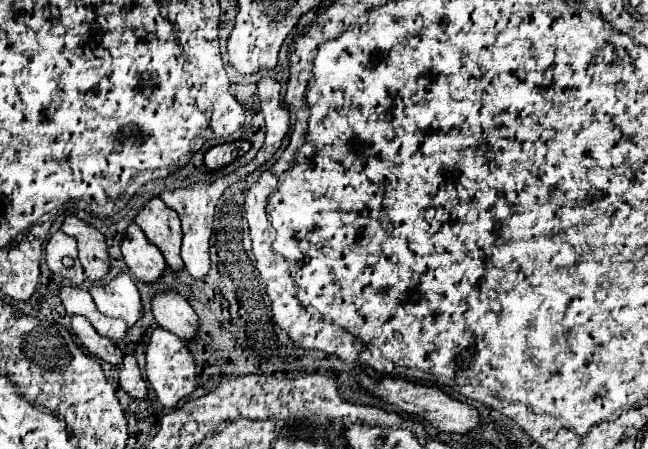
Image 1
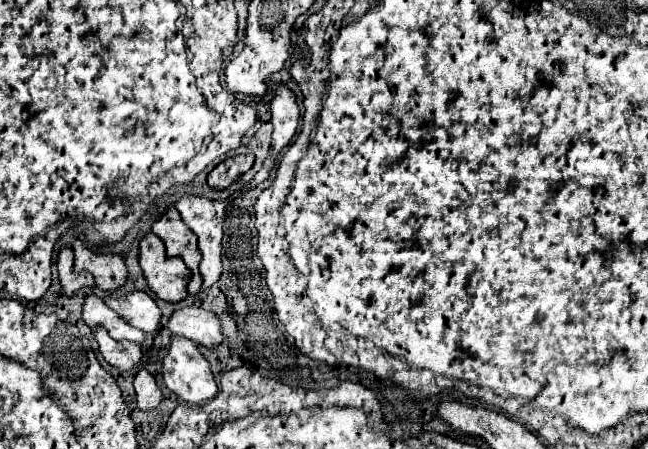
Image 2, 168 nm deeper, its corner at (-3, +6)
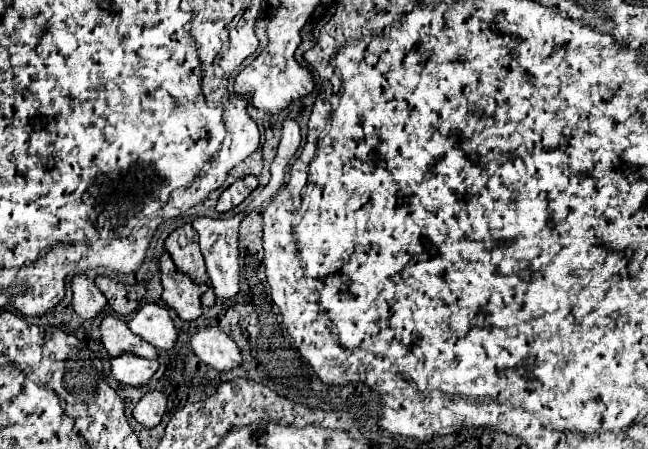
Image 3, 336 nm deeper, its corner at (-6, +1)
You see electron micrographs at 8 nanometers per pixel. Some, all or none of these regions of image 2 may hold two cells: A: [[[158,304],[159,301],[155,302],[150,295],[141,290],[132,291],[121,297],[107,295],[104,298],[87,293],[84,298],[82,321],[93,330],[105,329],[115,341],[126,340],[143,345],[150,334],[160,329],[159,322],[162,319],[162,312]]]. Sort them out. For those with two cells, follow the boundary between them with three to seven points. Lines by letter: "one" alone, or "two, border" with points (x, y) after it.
A: two, border (104, 298), (103, 301), (118, 316), (136, 328), (140, 328), (148, 335)

